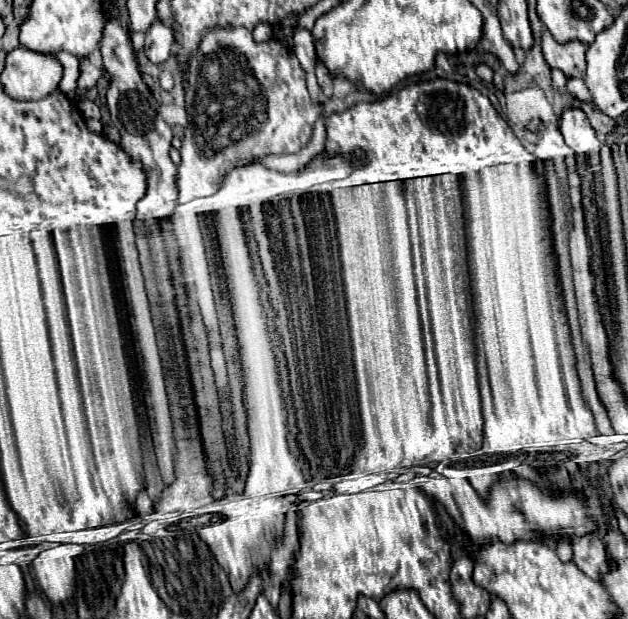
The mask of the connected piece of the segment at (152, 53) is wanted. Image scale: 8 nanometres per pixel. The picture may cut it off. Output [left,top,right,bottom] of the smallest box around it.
[145,23,173,65]

